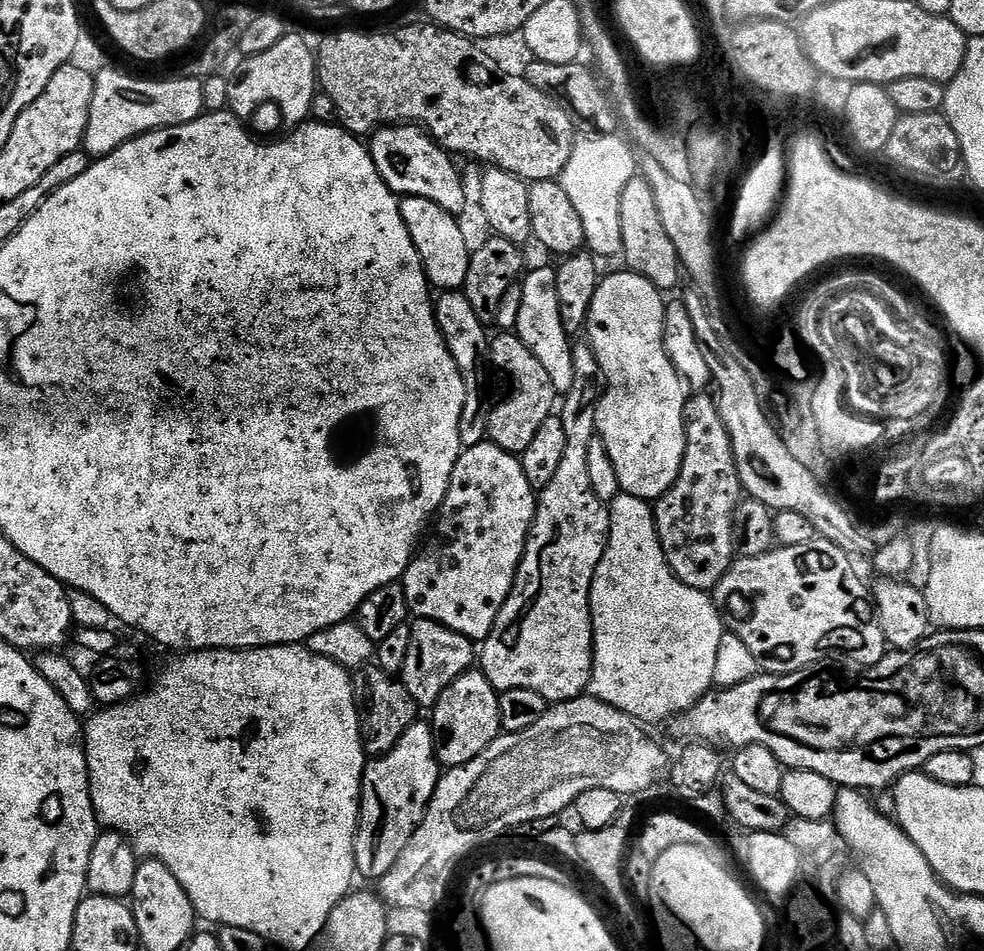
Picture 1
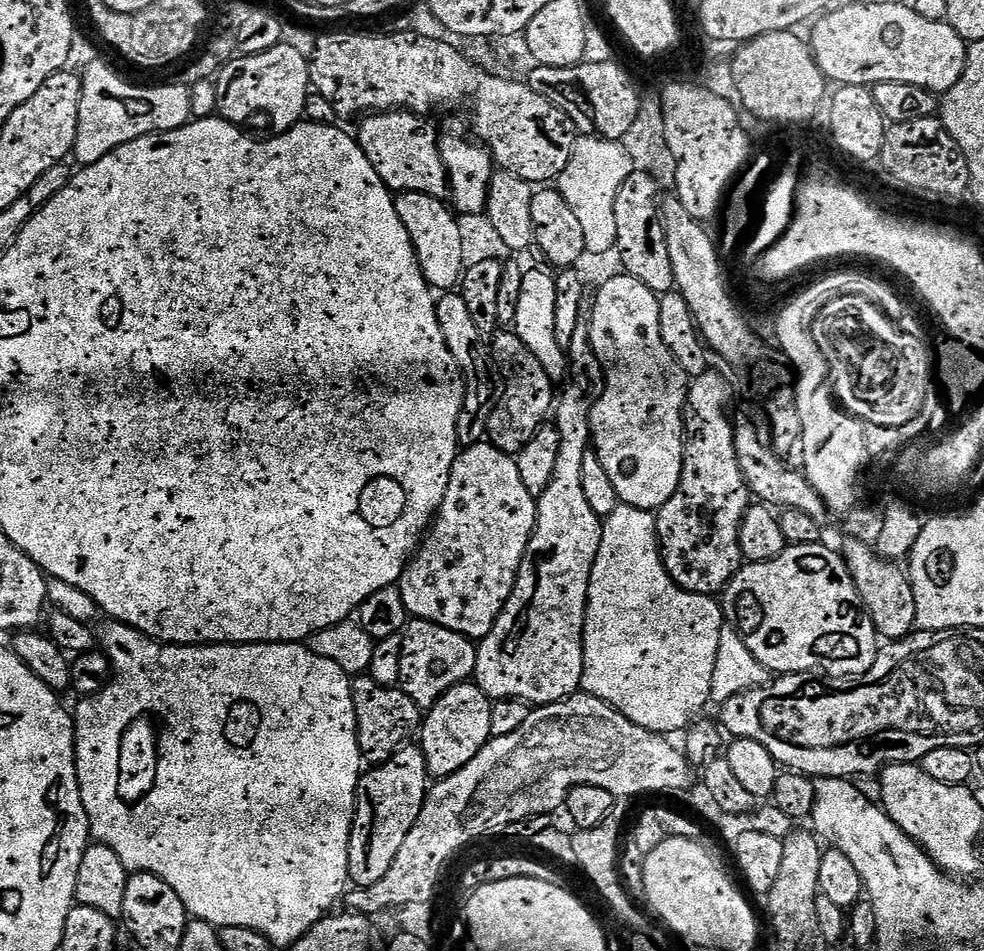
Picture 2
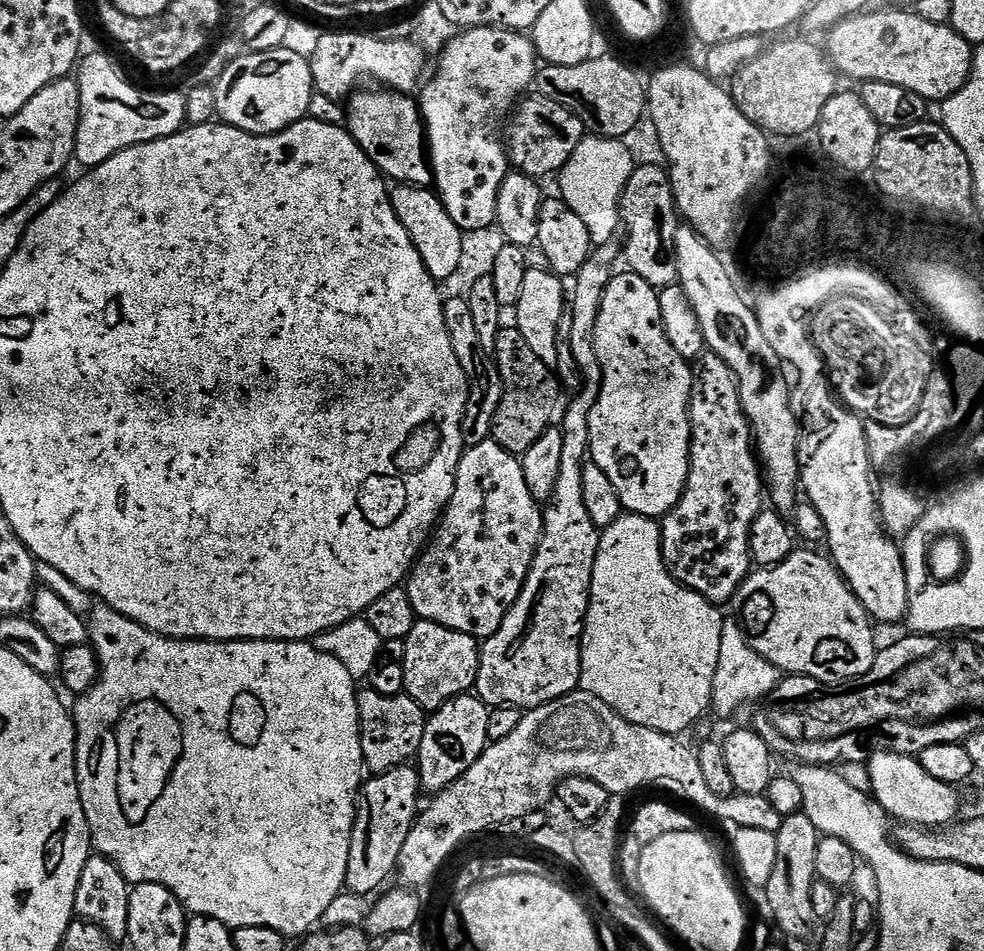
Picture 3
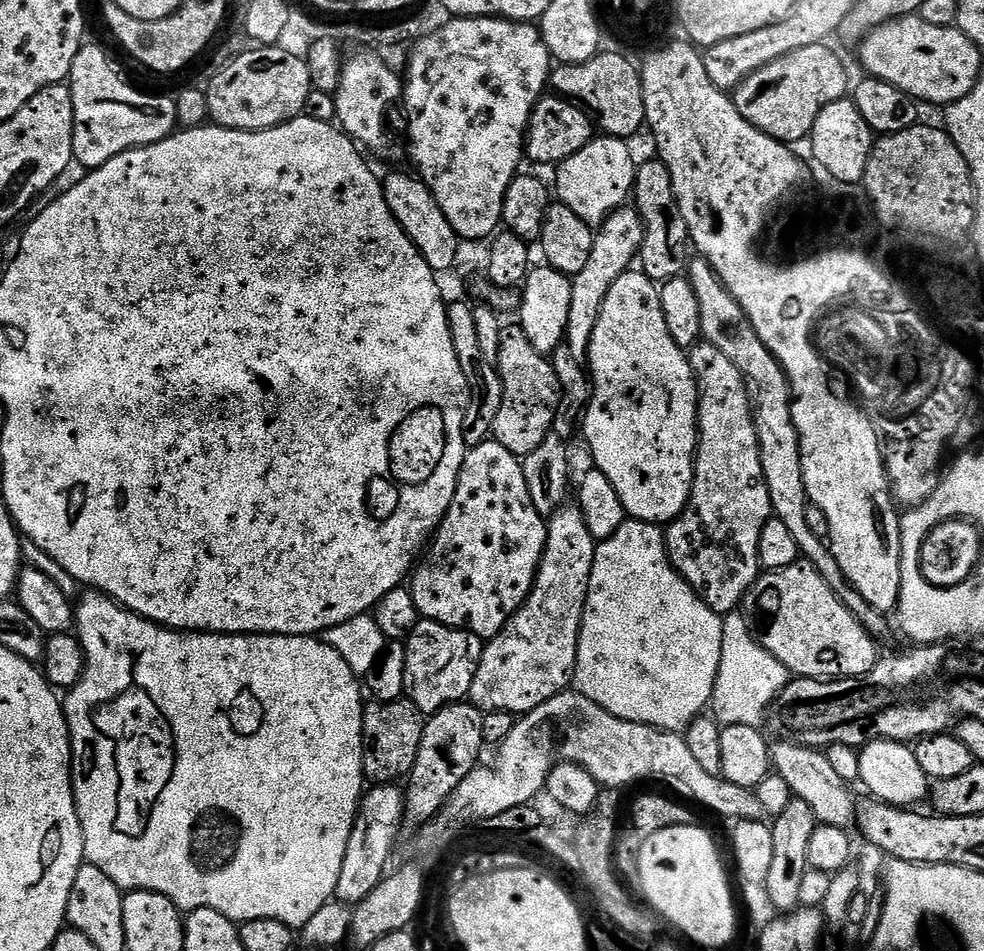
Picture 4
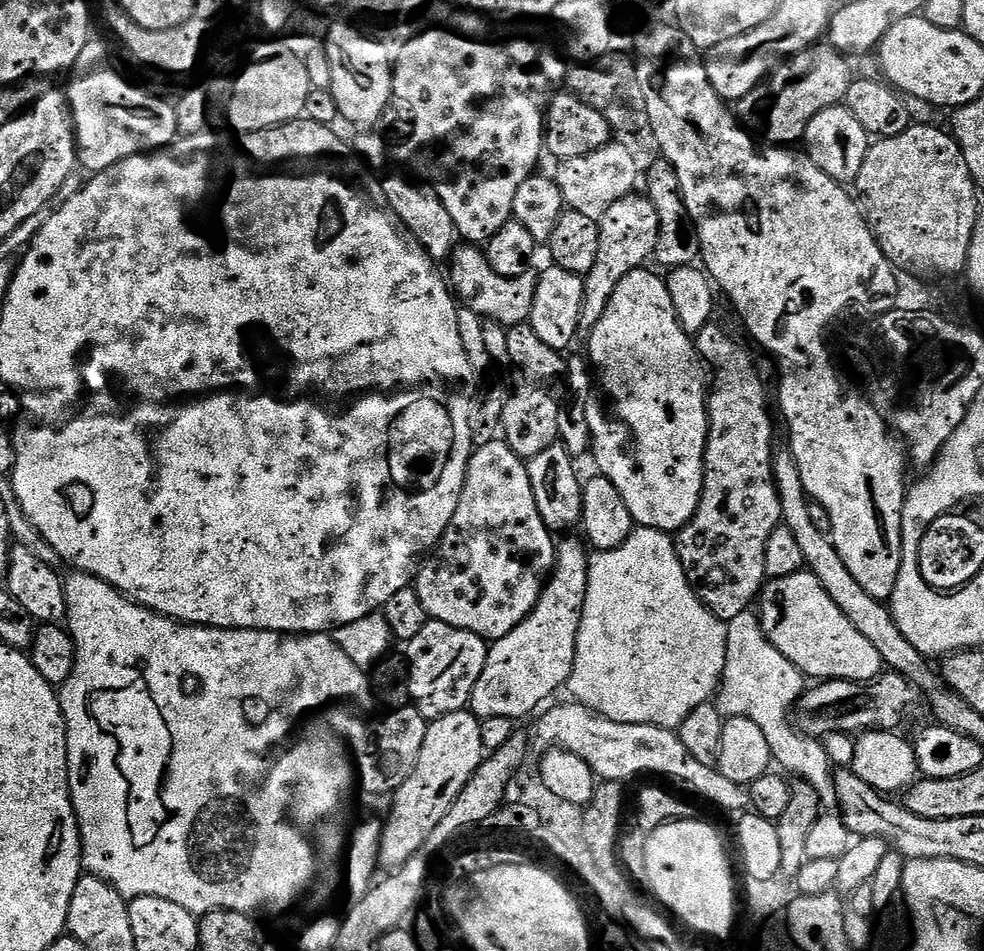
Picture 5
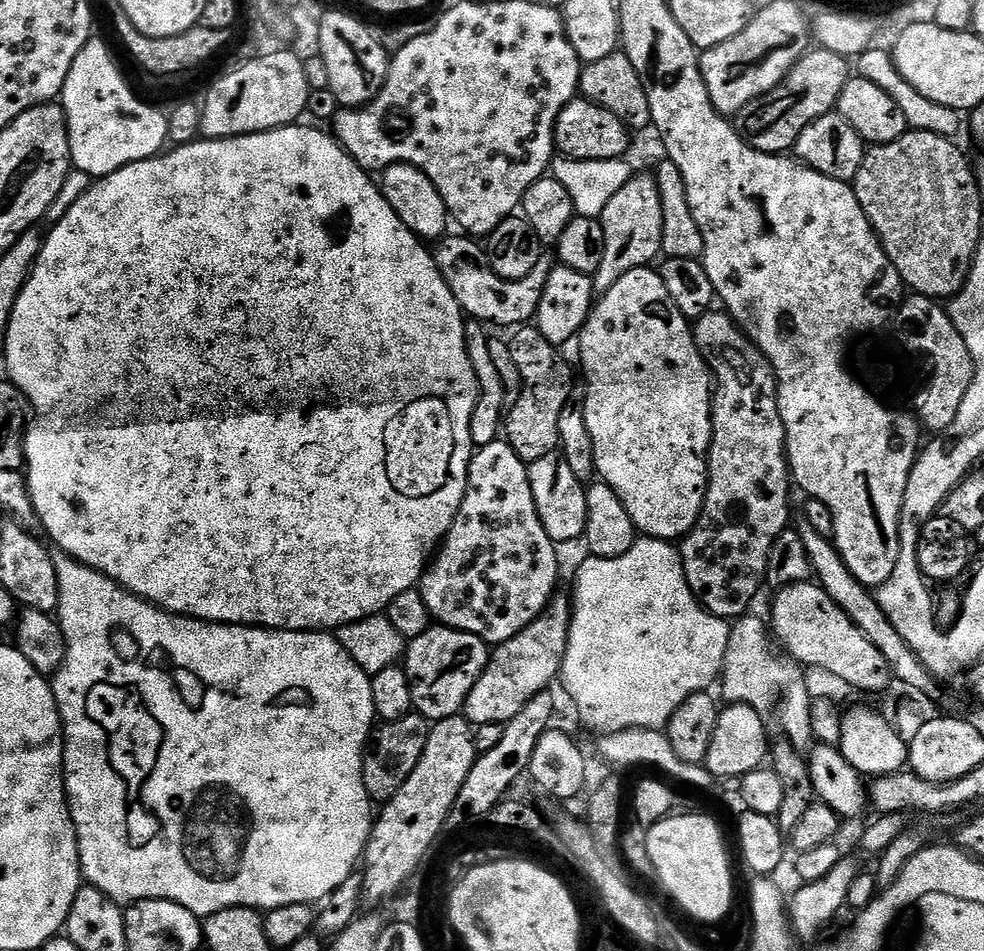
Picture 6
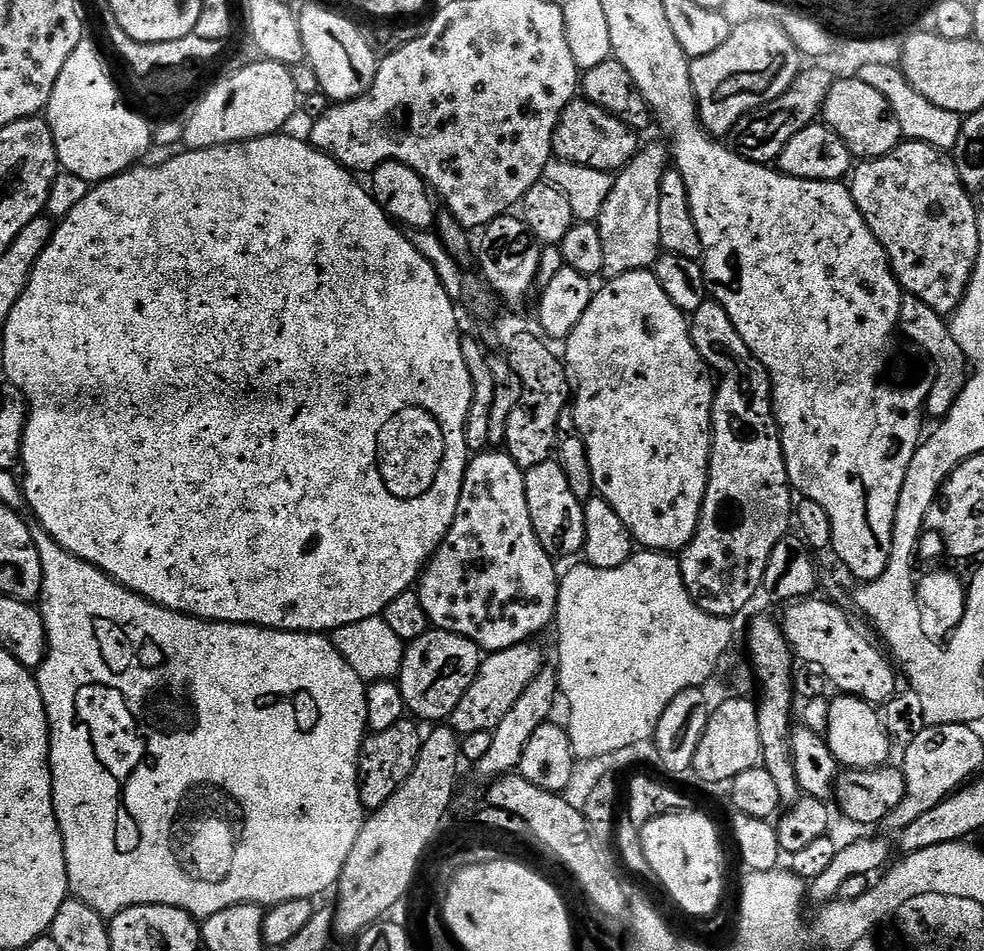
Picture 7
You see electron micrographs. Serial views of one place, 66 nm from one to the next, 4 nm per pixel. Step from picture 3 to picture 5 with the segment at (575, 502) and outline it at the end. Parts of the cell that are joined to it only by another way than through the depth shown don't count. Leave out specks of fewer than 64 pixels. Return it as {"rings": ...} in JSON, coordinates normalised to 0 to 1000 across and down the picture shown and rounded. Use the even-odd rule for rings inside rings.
{"rings":[[[643,204],[624,212],[620,221],[611,227],[609,232],[610,249],[608,250],[608,271],[604,280],[593,290],[593,308],[591,309],[591,330],[589,331],[589,349],[597,351],[608,343],[608,334],[620,318],[620,309],[645,282],[652,282],[664,272],[671,239],[669,221],[660,212],[658,205]],[[570,567],[565,574],[565,592],[554,613],[551,625],[539,641],[539,646],[518,667],[503,674],[497,680],[494,700],[490,705],[490,713],[480,727],[478,748],[489,757],[494,755],[518,755],[521,759],[527,758],[527,753],[537,753],[548,740],[556,741],[561,731],[568,723],[576,720],[581,701],[583,700],[583,688],[585,687],[585,668],[591,650],[591,641],[596,633],[596,616],[598,615],[598,587],[599,577],[588,567]]]}

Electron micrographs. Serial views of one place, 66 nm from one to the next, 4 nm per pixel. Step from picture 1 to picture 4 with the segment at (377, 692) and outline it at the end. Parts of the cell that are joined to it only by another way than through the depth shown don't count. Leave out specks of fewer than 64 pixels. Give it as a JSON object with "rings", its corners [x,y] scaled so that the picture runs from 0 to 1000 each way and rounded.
{"rings":[[[414,734],[400,738],[378,738],[370,747],[370,819],[383,824],[402,824],[418,816],[419,807],[425,797],[425,789],[429,784],[431,775],[432,750],[421,742],[421,738]]]}

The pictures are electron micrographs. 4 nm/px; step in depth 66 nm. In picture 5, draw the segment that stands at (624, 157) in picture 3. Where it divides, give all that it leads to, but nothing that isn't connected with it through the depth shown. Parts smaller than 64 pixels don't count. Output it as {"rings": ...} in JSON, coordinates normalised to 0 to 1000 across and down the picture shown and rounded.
{"rings":[[[619,149],[600,162],[591,162],[587,166],[570,168],[564,175],[563,188],[571,200],[574,216],[587,225],[596,225],[596,229],[609,232],[611,227],[632,208],[643,205],[646,193],[646,168],[642,160],[634,151]]]}

